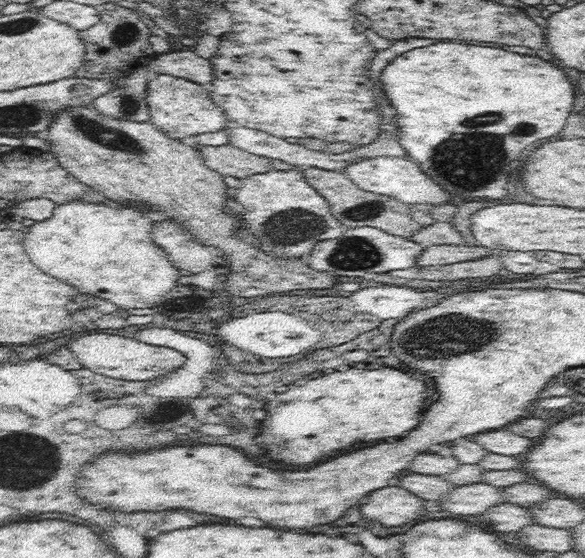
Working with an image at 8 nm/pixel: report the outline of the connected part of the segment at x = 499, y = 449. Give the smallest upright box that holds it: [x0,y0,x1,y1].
[470,428,531,456]

